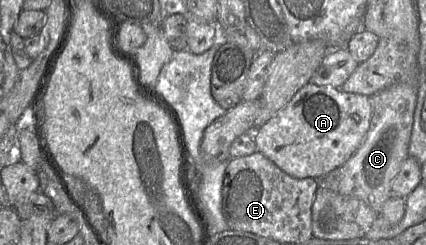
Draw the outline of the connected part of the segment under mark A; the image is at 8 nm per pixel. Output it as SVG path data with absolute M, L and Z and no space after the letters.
M309 82L274 117L254 130L253 139L257 151L289 176L318 179L356 152L369 129L371 116L370 97Z

